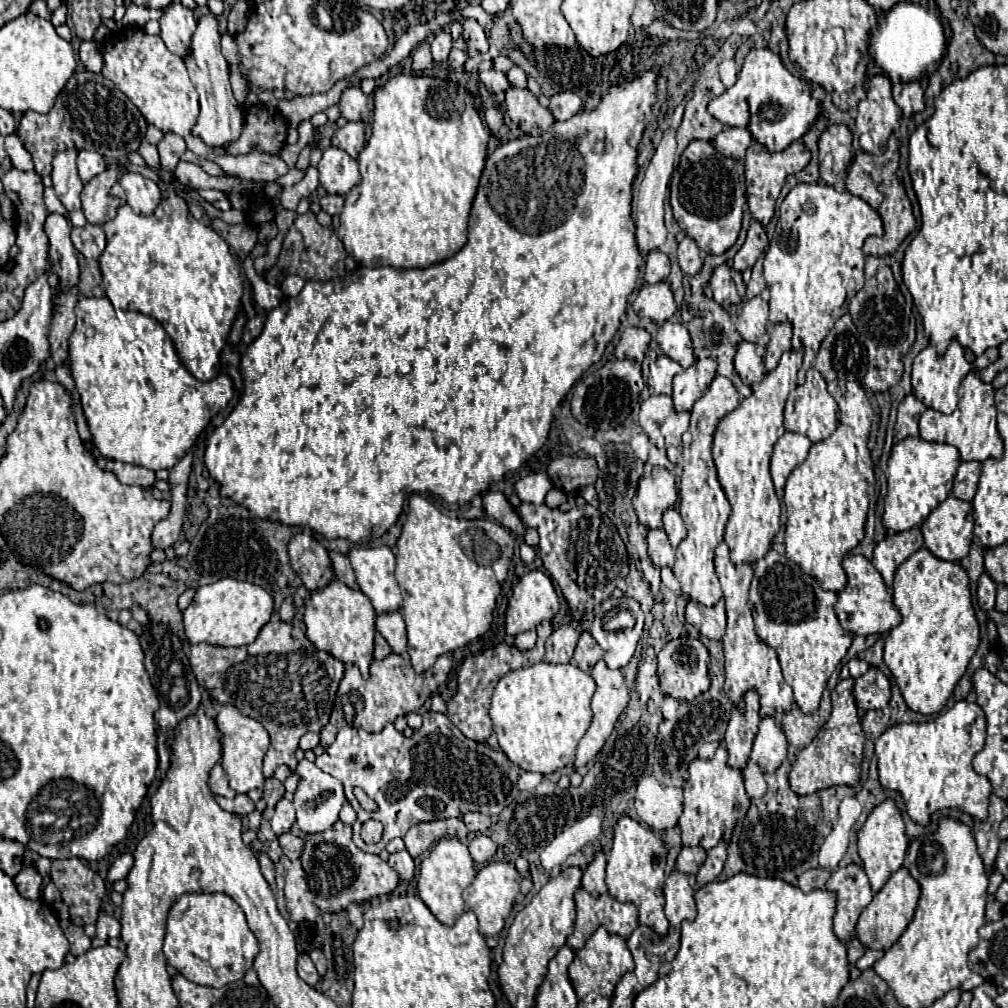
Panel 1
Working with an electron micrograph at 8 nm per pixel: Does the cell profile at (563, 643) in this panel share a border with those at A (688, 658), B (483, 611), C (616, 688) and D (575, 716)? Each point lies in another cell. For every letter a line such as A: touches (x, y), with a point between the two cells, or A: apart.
A: apart
B: apart
C: apart
D: touches (557, 663)

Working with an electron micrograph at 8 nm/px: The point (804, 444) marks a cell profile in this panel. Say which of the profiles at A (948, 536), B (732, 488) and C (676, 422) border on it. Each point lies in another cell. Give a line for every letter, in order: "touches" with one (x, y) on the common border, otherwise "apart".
A: apart
B: touches (769, 467)
C: apart

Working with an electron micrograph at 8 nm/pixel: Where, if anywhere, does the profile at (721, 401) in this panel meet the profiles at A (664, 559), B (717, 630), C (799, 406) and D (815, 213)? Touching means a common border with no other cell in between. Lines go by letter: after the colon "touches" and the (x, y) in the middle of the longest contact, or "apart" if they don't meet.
A: touches (675, 558)
B: touches (705, 606)
C: apart
D: apart

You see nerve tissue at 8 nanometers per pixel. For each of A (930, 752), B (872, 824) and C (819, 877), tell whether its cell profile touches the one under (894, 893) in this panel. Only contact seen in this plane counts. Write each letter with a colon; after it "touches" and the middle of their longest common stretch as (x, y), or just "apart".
A: apart
B: touches (888, 879)
C: apart

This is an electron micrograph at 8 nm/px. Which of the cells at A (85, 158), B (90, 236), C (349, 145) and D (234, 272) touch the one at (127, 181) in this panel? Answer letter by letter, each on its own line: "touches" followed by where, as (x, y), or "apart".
A: apart
B: apart
C: apart
D: touches (139, 213)

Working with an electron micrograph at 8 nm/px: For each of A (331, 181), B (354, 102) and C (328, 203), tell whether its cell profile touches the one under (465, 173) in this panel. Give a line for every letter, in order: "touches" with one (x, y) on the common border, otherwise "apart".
A: touches (360, 175)
B: touches (371, 108)
C: touches (343, 205)

